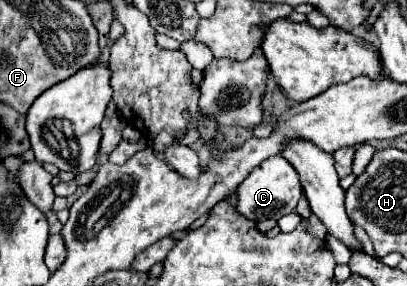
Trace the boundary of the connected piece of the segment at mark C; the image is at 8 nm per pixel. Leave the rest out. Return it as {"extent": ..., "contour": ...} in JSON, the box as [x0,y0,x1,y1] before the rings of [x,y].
{"extent":[235,156,303,220],"contour":[[[275,156],[265,160],[261,166],[257,166],[249,178],[237,188],[237,204],[235,210],[249,218],[249,220],[279,220],[285,214],[291,214],[297,206],[297,200],[301,196],[303,188],[301,188],[301,180],[297,178],[297,170],[283,158],[283,156]]]}

